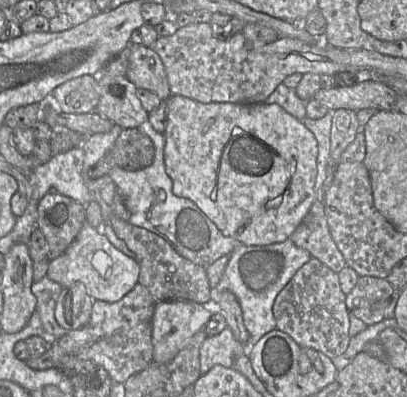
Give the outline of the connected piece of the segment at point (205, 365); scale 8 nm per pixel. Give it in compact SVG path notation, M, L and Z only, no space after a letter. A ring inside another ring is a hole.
M226 327L215 336L208 336L199 351L200 374L205 375L215 365L231 368L236 356L247 353L247 345L237 341Z

